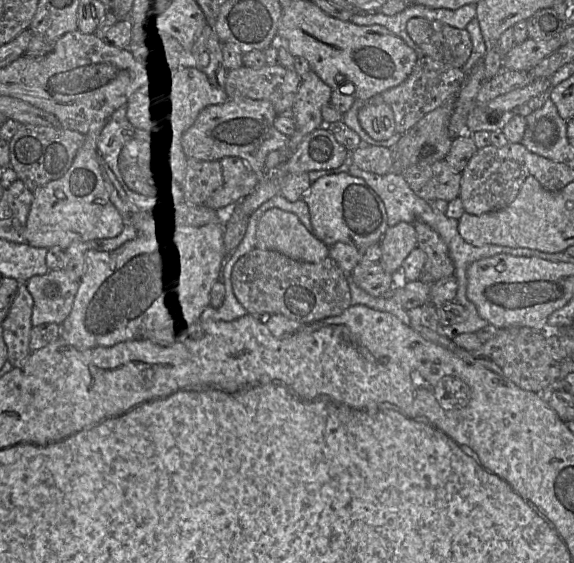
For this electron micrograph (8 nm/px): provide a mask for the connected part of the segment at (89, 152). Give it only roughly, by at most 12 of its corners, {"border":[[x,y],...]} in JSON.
{"border":[[90,127],[63,177],[33,192],[25,244],[64,251],[124,220]]}

